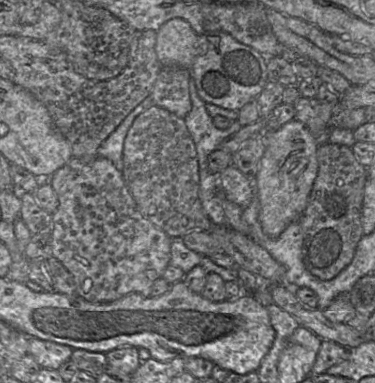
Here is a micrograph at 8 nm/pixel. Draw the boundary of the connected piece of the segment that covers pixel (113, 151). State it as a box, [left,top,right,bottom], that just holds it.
[97,97,153,171]

